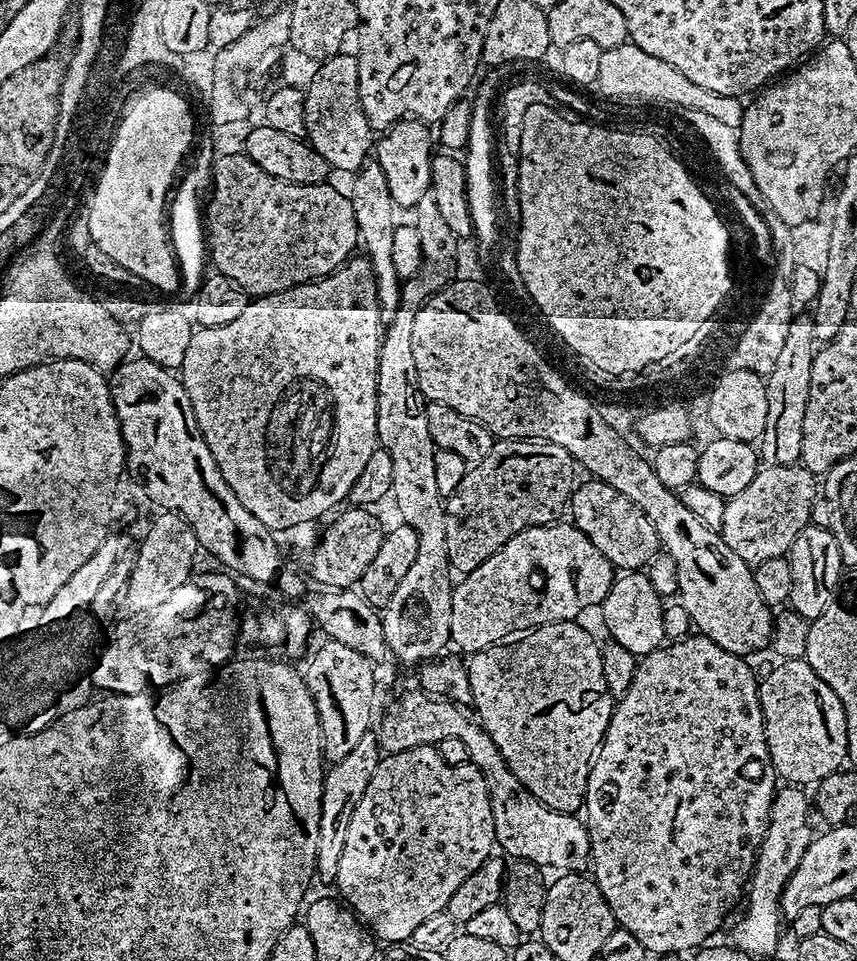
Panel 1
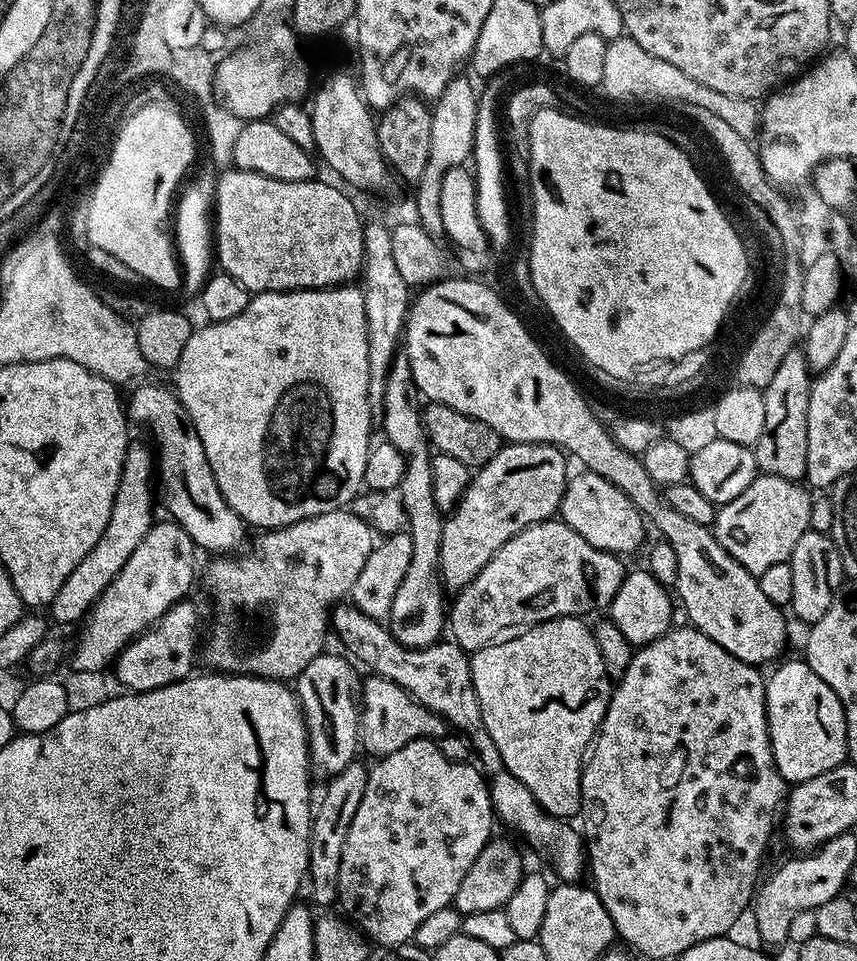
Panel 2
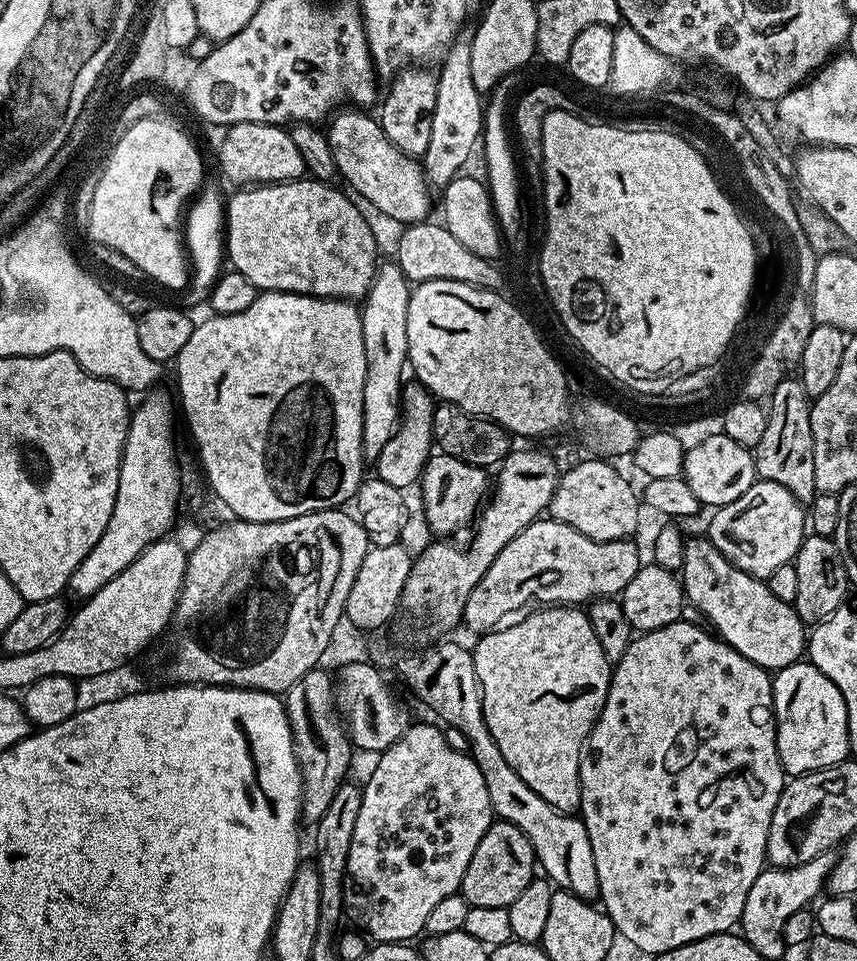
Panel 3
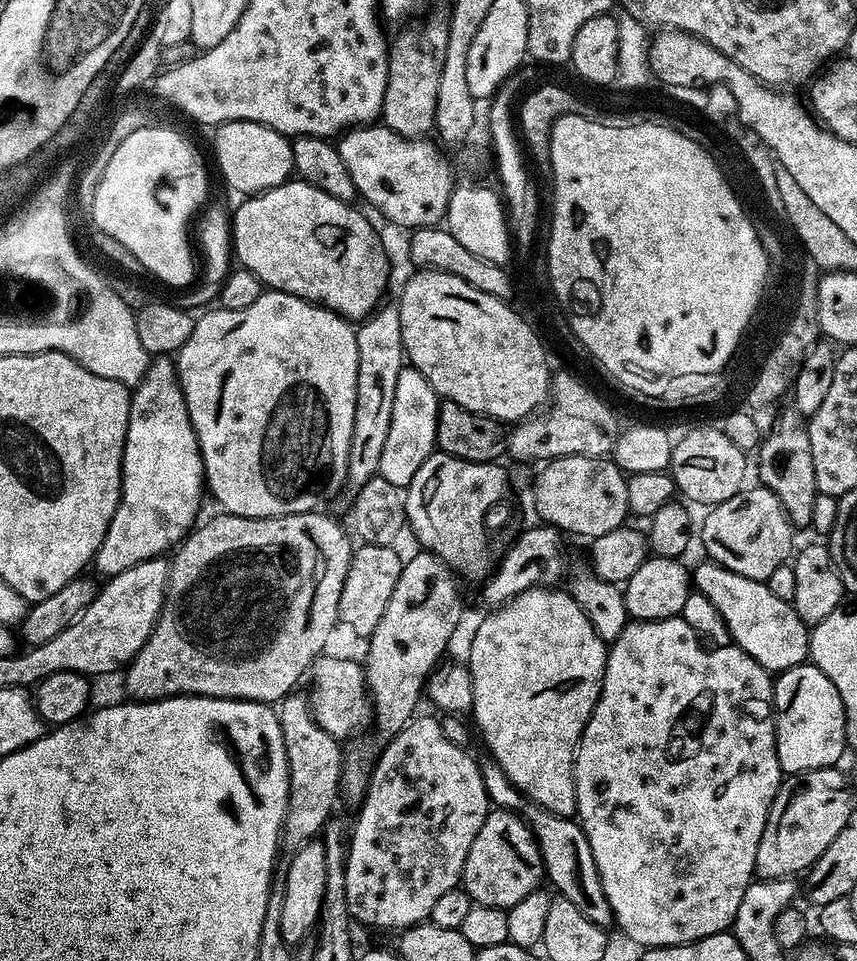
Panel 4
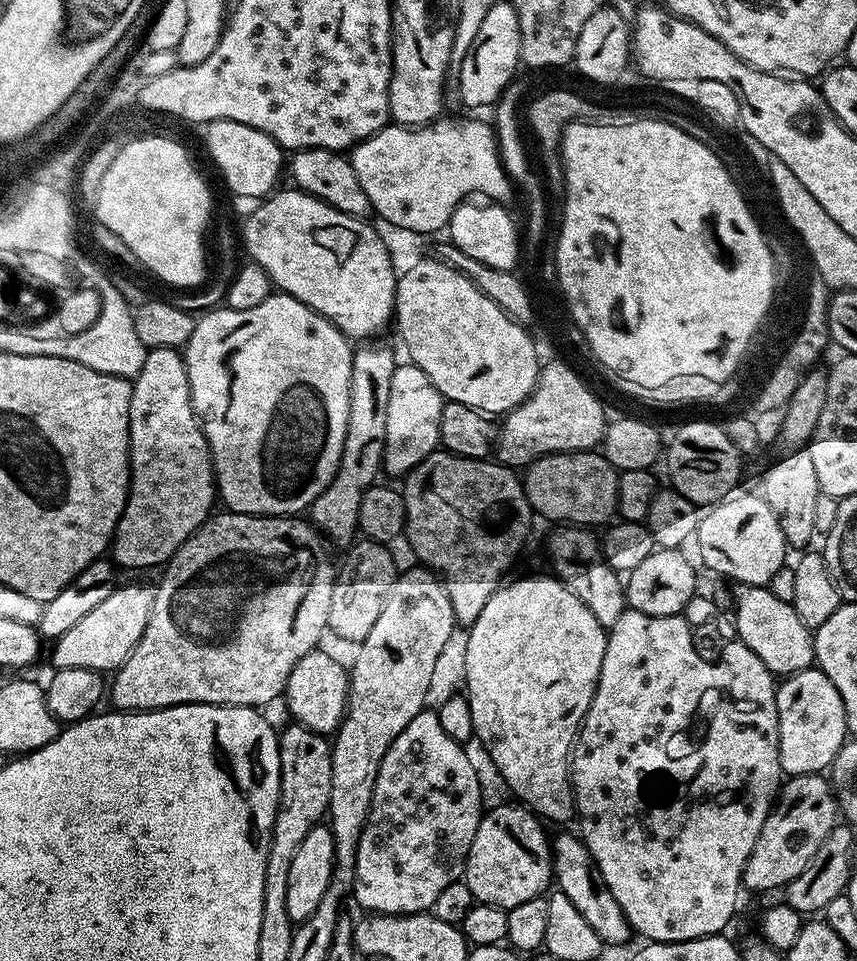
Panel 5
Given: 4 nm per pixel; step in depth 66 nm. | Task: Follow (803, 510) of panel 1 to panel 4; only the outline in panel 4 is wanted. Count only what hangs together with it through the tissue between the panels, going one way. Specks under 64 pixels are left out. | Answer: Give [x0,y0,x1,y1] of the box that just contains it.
[700,487,794,582]

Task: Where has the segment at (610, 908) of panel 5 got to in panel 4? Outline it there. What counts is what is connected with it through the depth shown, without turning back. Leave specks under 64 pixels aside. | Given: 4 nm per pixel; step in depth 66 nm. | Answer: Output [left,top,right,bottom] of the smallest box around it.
[480,758,614,930]

